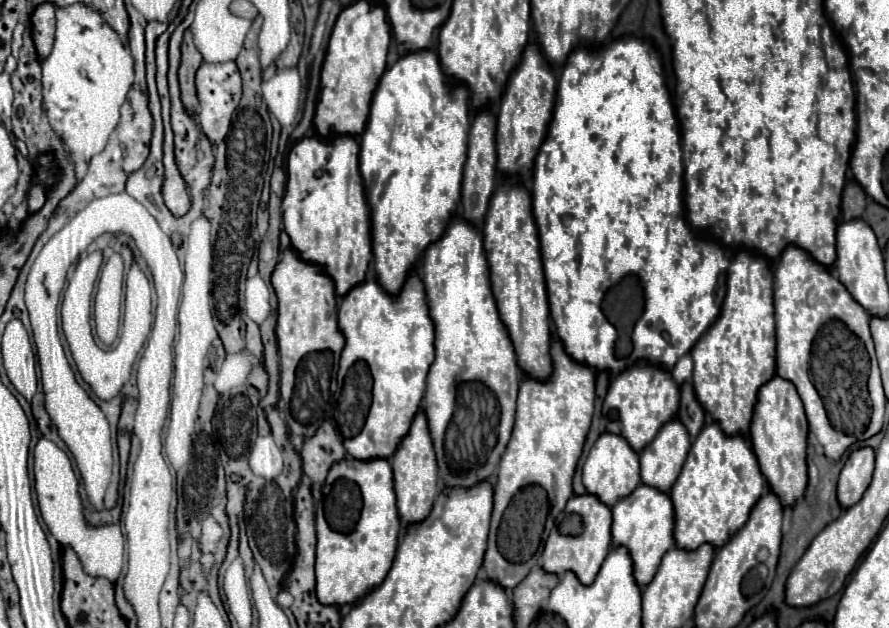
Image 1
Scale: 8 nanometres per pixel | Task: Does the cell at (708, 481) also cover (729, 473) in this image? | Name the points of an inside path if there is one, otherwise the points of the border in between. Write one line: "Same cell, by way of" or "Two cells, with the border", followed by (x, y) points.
Same cell, by way of (729, 470)

